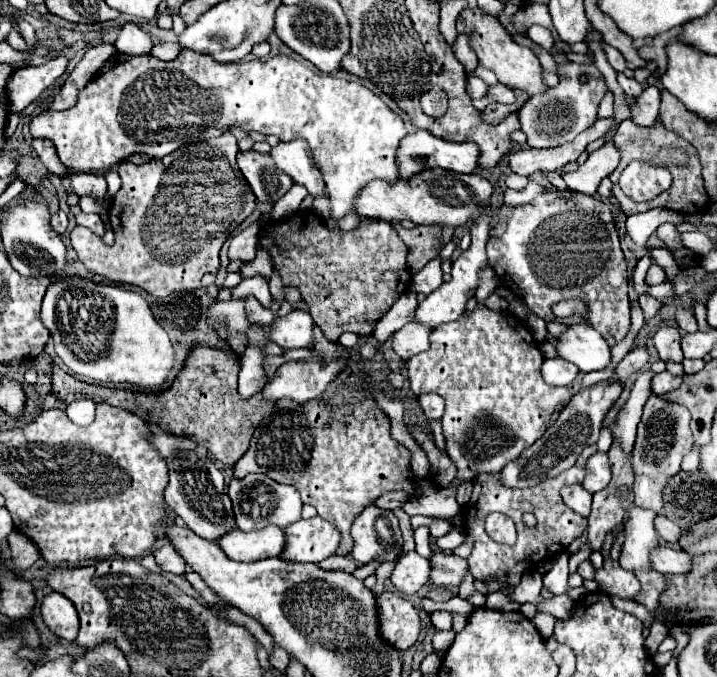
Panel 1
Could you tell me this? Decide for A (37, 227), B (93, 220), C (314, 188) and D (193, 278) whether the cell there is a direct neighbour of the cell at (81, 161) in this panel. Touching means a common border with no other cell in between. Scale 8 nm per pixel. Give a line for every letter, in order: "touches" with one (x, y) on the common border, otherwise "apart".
A: apart
B: apart
C: touches (312, 157)
D: touches (190, 143)

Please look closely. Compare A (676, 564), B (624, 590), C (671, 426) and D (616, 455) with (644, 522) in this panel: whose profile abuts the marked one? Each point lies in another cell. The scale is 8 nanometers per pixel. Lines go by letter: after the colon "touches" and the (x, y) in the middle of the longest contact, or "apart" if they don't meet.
A: touches (651, 555)
B: touches (624, 568)
C: touches (645, 508)
D: touches (625, 511)

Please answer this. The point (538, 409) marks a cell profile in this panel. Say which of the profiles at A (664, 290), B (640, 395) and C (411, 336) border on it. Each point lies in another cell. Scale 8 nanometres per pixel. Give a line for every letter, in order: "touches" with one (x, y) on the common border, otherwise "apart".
A: apart
B: apart
C: touches (423, 351)

